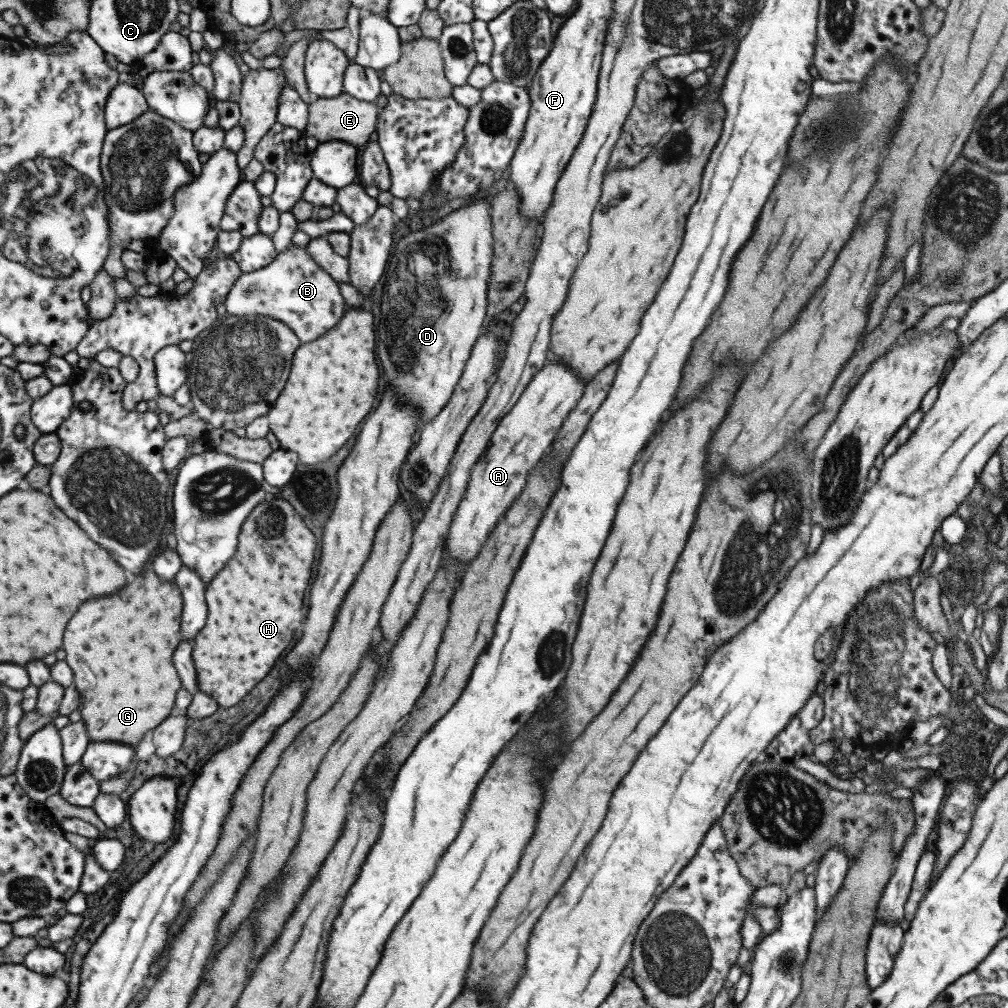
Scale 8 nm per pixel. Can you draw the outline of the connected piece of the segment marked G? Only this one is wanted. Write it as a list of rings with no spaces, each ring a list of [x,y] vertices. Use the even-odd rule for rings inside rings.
[[[147,570],[143,576],[135,576],[123,592],[87,600],[75,620],[71,620],[63,648],[67,650],[67,662],[75,670],[75,684],[82,694],[80,712],[92,741],[113,741],[135,747],[149,730],[155,730],[171,716],[177,692],[181,690],[181,678],[173,664],[175,650],[181,642],[181,592],[175,581],[165,582],[155,570]]]

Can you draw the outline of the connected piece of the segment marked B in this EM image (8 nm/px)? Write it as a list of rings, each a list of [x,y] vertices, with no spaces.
[[[290,247],[278,254],[278,258],[269,266],[255,272],[241,275],[227,294],[223,305],[230,316],[271,317],[291,327],[301,342],[313,342],[323,332],[327,332],[345,312],[337,283],[323,270],[323,267],[304,247]]]

